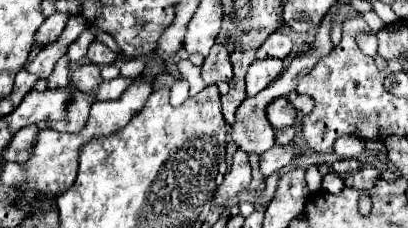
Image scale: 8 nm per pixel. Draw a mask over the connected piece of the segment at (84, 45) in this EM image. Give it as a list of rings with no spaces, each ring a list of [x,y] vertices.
[[[84,31],[72,45],[70,45],[70,49],[68,49],[68,59],[70,59],[70,63],[78,63],[80,59],[84,59],[84,55],[86,55],[86,51],[88,51],[88,45],[94,41],[94,33],[92,31]]]

